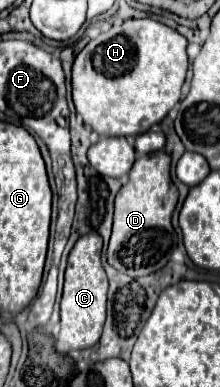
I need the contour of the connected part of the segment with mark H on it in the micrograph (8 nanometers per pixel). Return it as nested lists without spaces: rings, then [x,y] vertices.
[[[133,18],[115,24],[111,30],[93,38],[75,58],[71,86],[77,114],[99,136],[139,136],[147,132],[153,124],[159,124],[181,98],[181,88],[189,68],[185,48],[187,48],[185,36],[157,20]]]

